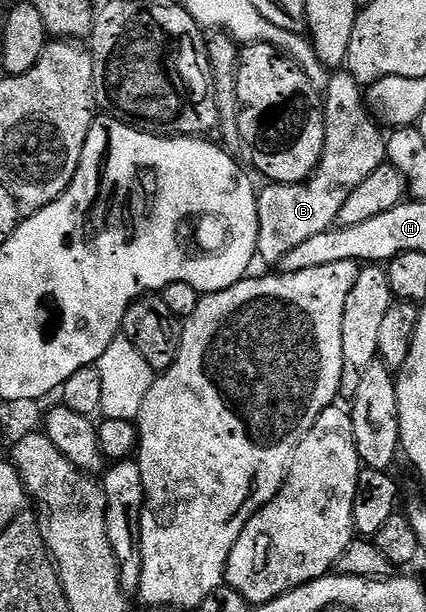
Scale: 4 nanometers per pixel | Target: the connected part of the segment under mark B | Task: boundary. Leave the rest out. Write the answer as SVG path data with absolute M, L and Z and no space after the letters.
M336 71L329 76L323 103L326 139L322 159L312 172L312 176L306 181L299 181L293 185L268 183L265 184L265 189L259 190L256 202L258 203L258 257L261 262L264 260L279 263L305 239L322 235L322 231L333 228L340 220L342 205L346 203L346 199L350 199L350 191L354 191L358 183L370 179L370 175L374 175L374 171L378 171L378 167L385 164L388 155L385 134L381 126L372 120L372 114L368 112L365 90L347 71Z

